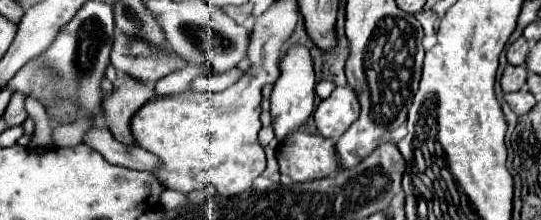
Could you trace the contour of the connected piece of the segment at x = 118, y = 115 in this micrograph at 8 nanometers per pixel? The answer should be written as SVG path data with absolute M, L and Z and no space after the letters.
M119 76L113 92L109 96L103 96L101 112L107 128L119 142L123 144L135 144L131 140L131 130L127 124L131 122L131 116L155 96L155 84L153 82L141 82L133 76Z

